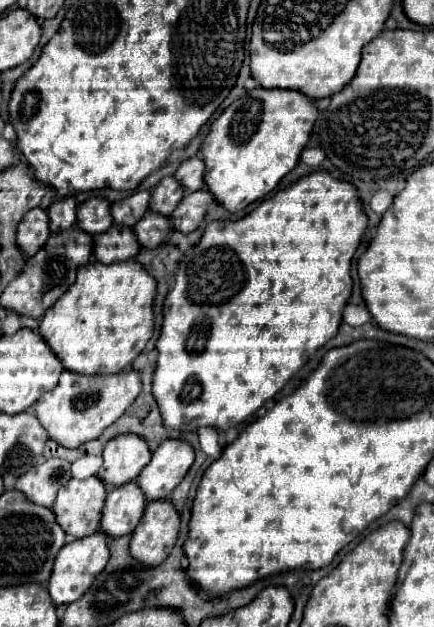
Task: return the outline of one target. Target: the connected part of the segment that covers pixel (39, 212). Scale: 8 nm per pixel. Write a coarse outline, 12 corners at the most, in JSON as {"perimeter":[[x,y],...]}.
{"perimeter":[[43,208],[29,210],[17,228],[17,244],[37,254],[49,236]]}

